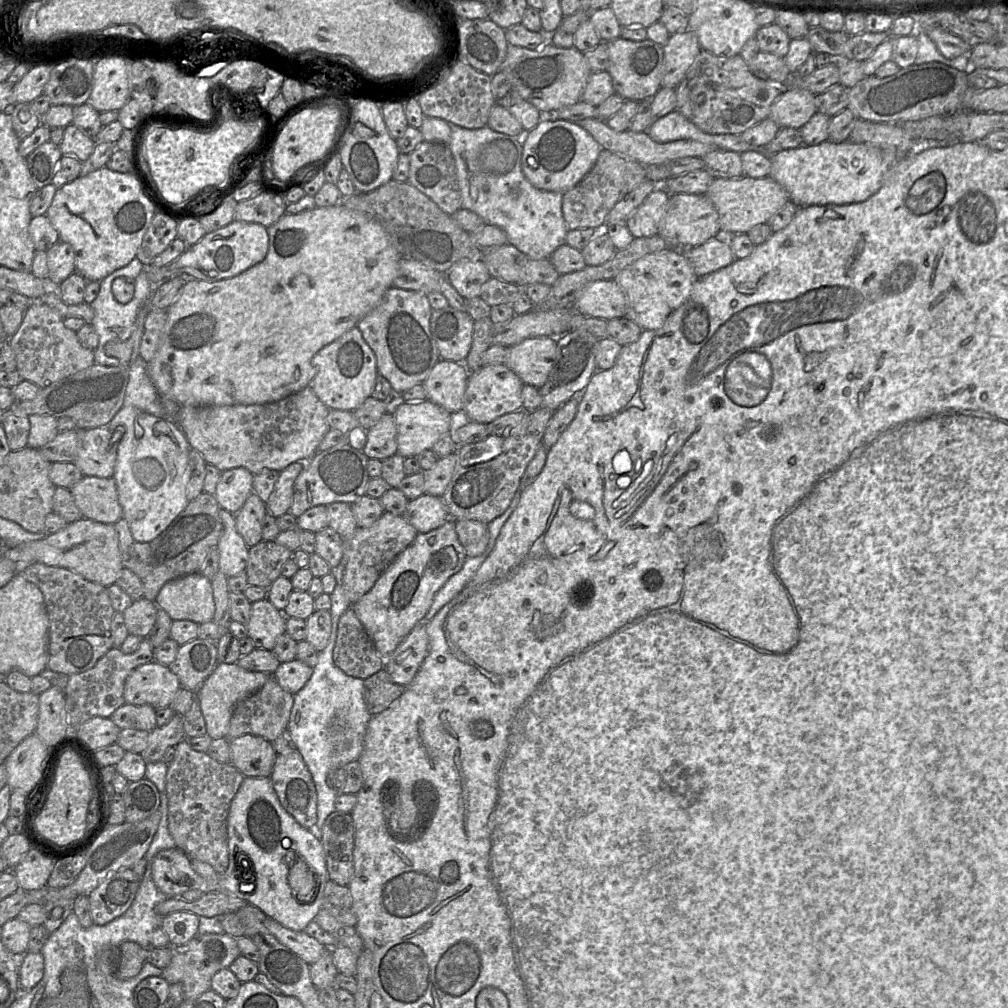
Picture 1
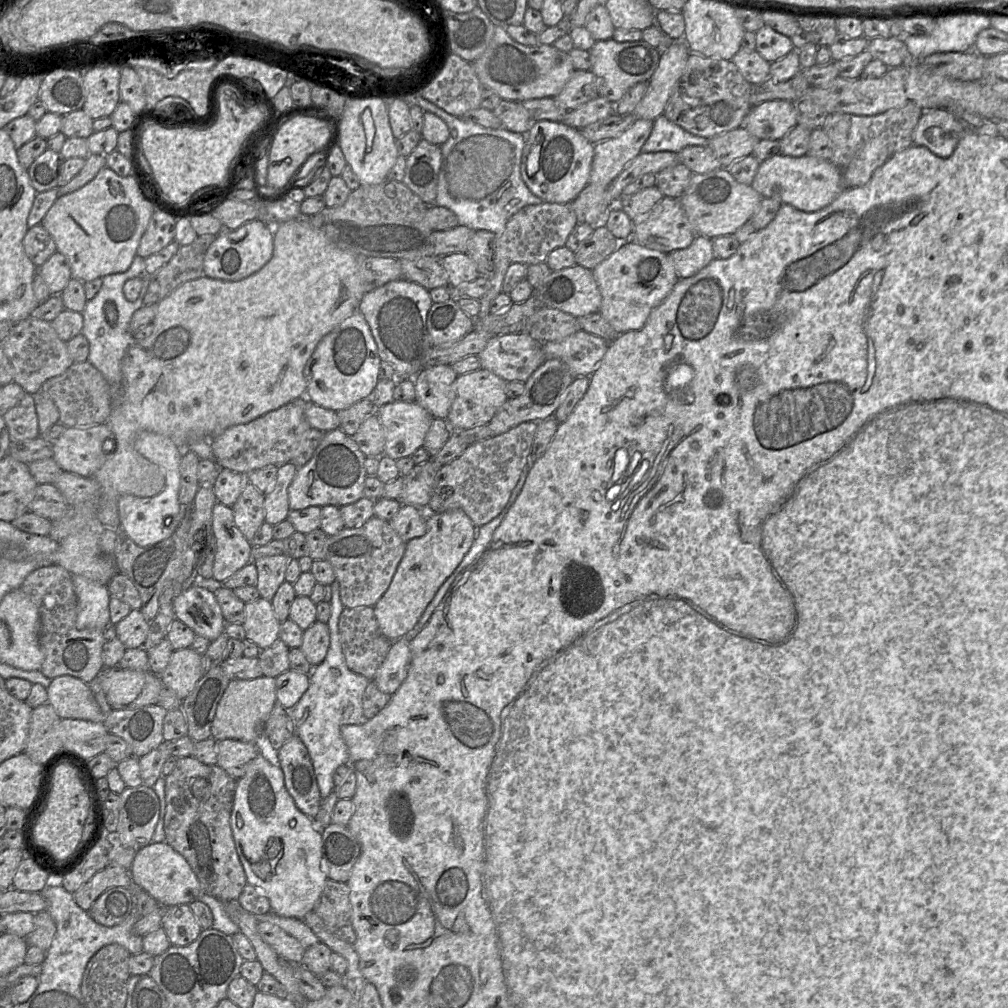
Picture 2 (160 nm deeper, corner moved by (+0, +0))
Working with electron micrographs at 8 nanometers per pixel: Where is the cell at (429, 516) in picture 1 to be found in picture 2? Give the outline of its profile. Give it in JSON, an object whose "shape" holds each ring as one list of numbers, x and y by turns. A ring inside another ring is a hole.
{"shape":[[402,505,396,515,388,521,404,542,421,537,427,532,427,510,413,505]]}

